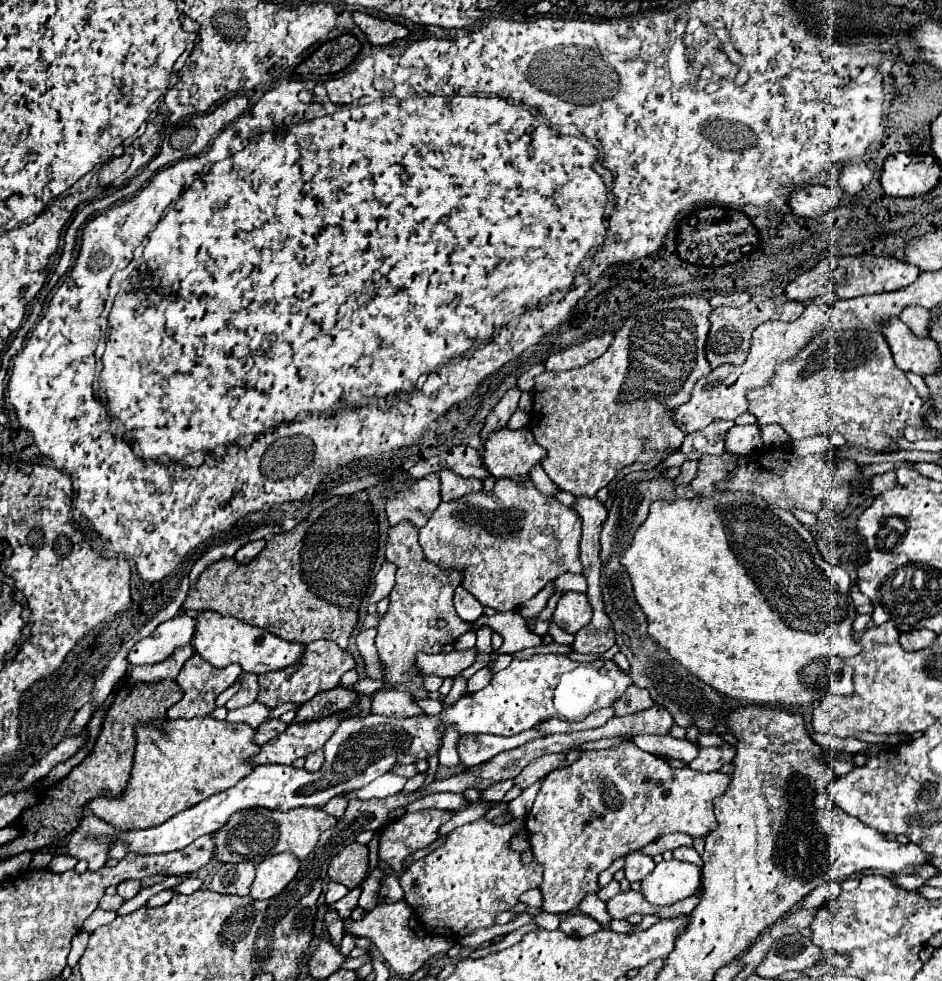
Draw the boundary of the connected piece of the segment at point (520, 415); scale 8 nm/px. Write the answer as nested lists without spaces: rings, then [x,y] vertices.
[[[518,408],[510,418],[507,428],[511,430],[517,430],[529,426],[529,424],[530,414]]]

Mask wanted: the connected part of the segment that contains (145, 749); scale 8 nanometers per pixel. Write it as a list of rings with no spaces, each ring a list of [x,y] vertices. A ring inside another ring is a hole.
[[[212,717],[166,719],[162,725],[138,723],[138,727],[134,727],[134,735],[134,765],[122,795],[98,797],[86,803],[86,809],[118,827],[118,831],[156,827],[178,811],[196,805],[204,797],[220,793],[220,789],[228,789],[234,781],[244,779],[252,771],[246,759],[260,751],[260,747],[252,741],[254,729],[250,725],[216,721]]]

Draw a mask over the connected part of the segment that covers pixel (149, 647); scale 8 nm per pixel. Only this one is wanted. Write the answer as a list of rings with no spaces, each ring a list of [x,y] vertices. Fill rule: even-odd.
[[[176,615],[160,623],[150,637],[138,641],[130,649],[126,659],[130,665],[160,663],[162,659],[168,659],[172,655],[174,647],[190,645],[192,635],[194,635],[194,617]]]

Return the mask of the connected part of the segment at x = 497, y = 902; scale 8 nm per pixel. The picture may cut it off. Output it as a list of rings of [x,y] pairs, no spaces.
[[[476,819],[472,823],[456,827],[452,833],[446,835],[442,847],[438,847],[420,861],[414,861],[398,877],[400,887],[404,891],[404,901],[412,907],[414,917],[422,923],[426,931],[460,939],[478,927],[490,927],[494,925],[494,917],[498,913],[518,905],[518,897],[526,889],[538,887],[538,883],[542,883],[542,867],[538,867],[538,863],[532,861],[528,865],[522,865],[520,853],[506,851],[506,843],[512,835],[518,833],[518,827],[524,827],[524,821],[512,819],[506,825],[494,825],[486,819]]]

